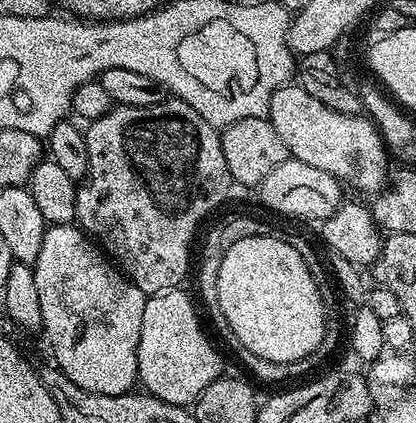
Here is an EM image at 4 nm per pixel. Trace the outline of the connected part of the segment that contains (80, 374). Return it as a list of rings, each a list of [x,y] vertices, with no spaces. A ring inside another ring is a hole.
[[[74,223],[48,227],[33,267],[37,294],[41,294],[43,332],[51,343],[54,363],[81,390],[98,396],[128,395],[139,379],[137,346],[145,293]]]

